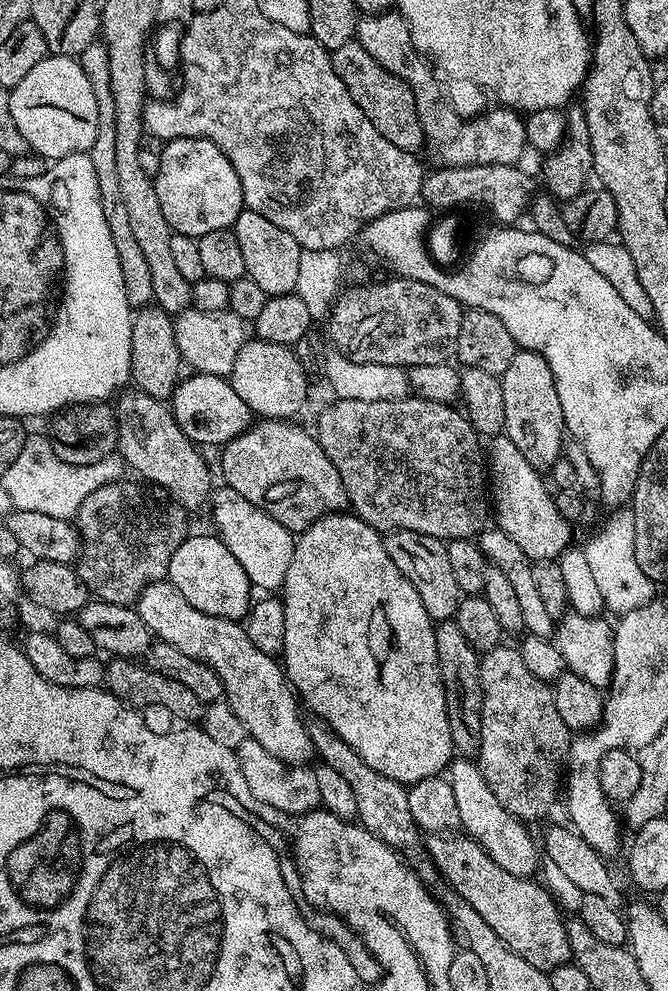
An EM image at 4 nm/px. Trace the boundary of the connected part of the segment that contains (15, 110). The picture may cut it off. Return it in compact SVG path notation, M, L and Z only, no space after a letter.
M49 54L18 86L8 94L10 114L22 130L29 149L35 155L44 156L49 162L57 162L70 154L88 152L94 146L94 134L98 132L98 98L82 74L79 59Z

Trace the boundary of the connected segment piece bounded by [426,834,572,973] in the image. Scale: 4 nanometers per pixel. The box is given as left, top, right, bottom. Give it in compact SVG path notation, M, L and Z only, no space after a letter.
M432 834L427 837L426 851L436 866L436 871L456 892L488 923L490 930L518 954L526 958L530 966L549 972L554 966L562 966L572 959L570 938L566 938L568 925L559 904L543 883L527 876L515 876L502 870L494 858L490 858L467 834Z

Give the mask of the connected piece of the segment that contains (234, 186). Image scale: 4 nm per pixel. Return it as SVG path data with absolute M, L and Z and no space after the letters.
M178 138L167 141L162 150L162 162L158 165L158 174L154 178L158 202L162 205L162 214L166 214L166 222L173 232L199 238L202 234L210 234L210 230L232 228L238 214L245 211L242 182L238 182L238 174L234 174L234 166L230 166L230 158L214 146L212 140L202 138Z

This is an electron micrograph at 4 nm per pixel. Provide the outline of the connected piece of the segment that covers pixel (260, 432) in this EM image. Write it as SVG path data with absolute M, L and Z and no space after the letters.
M261 419L238 434L238 438L223 445L221 452L224 452L220 456L220 468L224 471L223 483L242 494L246 502L254 502L254 506L270 514L270 518L282 522L282 526L286 526L293 534L304 532L314 521L343 513L349 507L346 486L342 486L342 478L338 478L334 462L326 458L326 450L322 450L315 435L309 429L307 432L299 428L296 422Z

